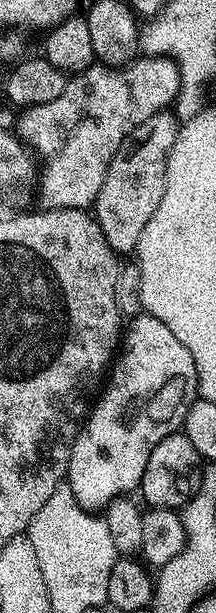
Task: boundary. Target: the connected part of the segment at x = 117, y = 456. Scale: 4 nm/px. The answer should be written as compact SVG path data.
M147 314L133 316L127 321L118 355L99 396L76 433L66 477L74 498L89 510L104 510L112 500L135 493L154 446L158 446L162 438L183 429L187 411L198 397L194 358L190 358L190 350L170 334L166 322L158 322L158 318Z

